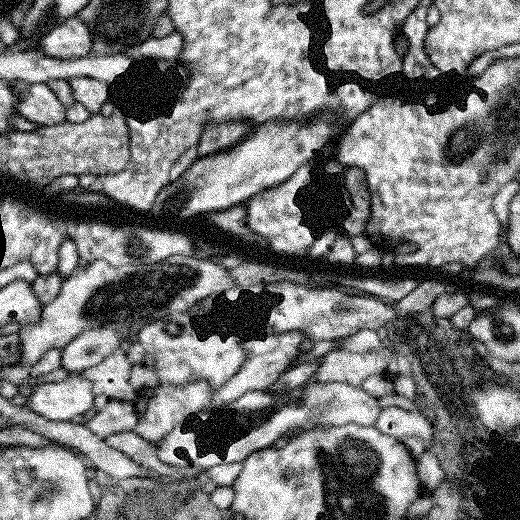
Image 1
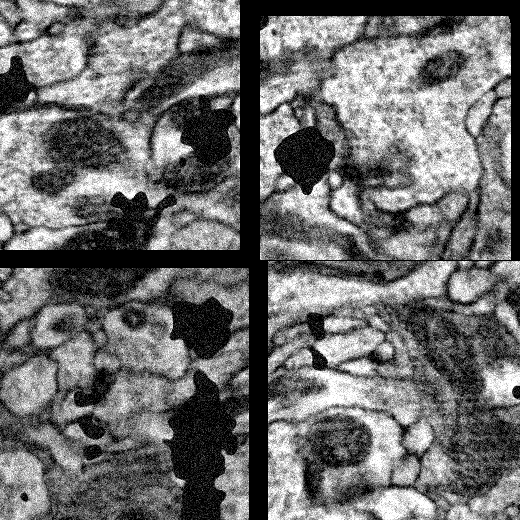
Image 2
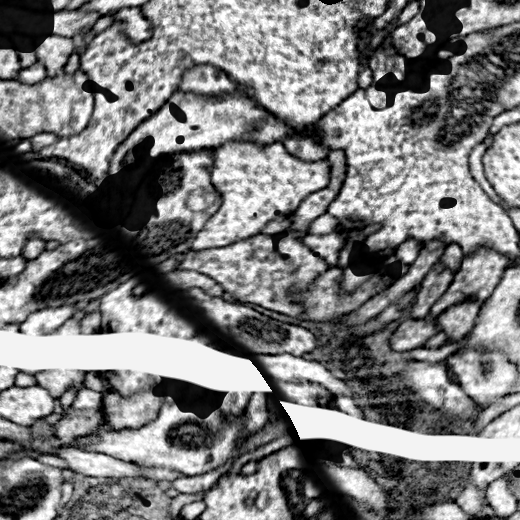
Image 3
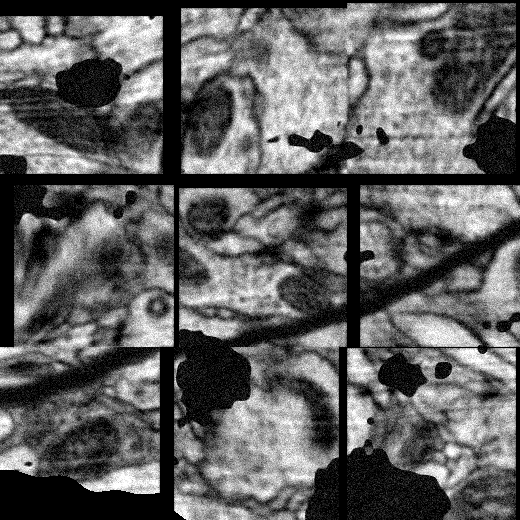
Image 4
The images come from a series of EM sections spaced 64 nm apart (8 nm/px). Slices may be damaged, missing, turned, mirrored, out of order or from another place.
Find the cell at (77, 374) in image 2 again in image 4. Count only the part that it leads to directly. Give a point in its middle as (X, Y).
(78, 340)

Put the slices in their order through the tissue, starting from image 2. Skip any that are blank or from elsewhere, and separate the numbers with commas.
2, 1, 3, 4

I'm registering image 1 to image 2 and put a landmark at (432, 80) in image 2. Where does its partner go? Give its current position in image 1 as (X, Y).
(462, 153)

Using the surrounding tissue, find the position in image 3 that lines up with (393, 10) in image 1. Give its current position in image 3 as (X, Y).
(364, 13)

